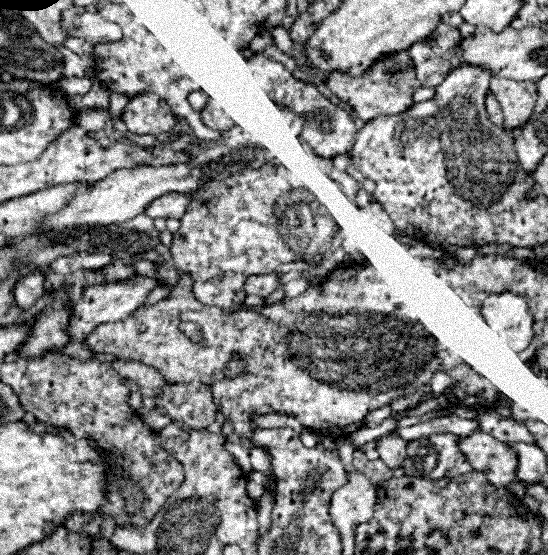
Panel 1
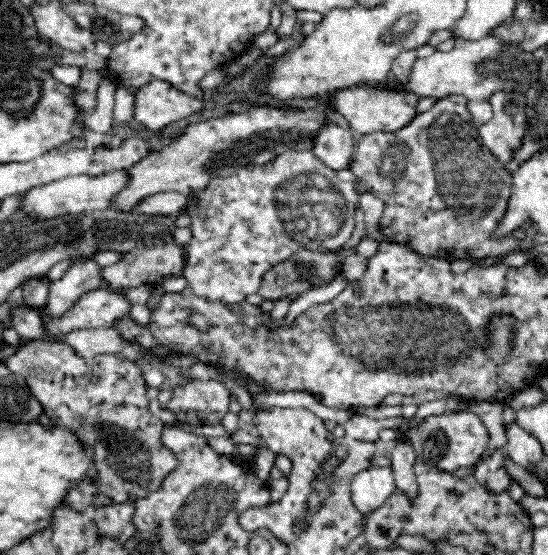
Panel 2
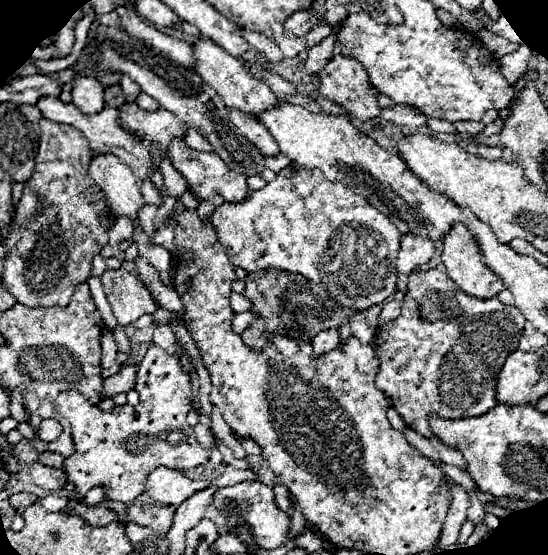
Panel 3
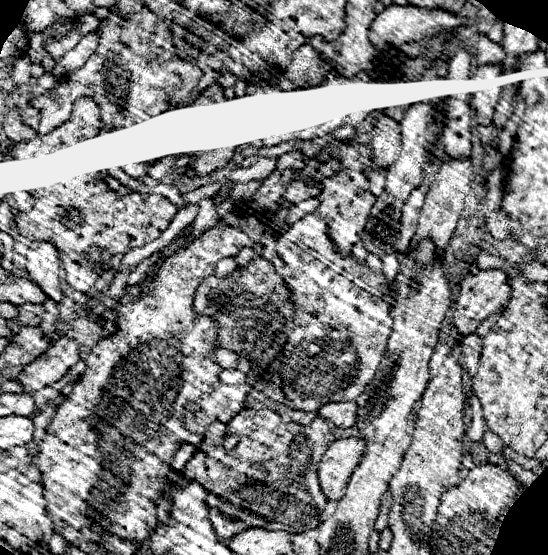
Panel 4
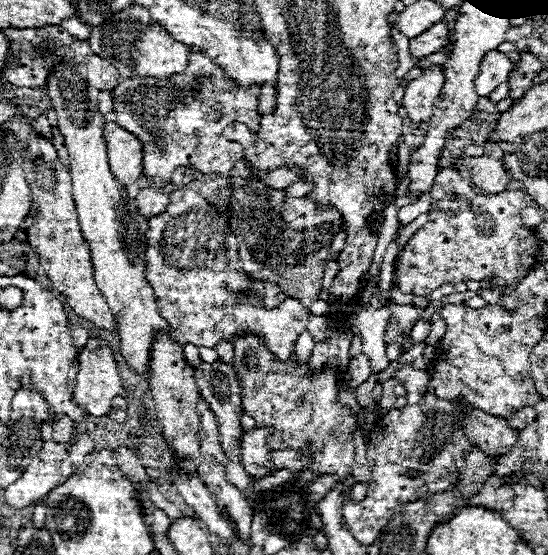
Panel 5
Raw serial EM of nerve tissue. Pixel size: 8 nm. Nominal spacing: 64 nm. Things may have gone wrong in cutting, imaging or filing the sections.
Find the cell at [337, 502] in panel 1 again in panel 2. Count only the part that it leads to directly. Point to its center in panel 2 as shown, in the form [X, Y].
[370, 489]

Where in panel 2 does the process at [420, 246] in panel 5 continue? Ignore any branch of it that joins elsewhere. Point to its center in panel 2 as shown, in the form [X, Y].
[316, 516]

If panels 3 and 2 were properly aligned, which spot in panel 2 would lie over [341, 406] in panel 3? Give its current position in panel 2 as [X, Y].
[417, 302]

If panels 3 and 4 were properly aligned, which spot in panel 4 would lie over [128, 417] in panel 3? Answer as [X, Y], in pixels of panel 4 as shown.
[97, 199]

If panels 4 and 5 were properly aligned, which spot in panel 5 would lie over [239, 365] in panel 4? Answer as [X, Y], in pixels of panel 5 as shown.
[267, 196]

